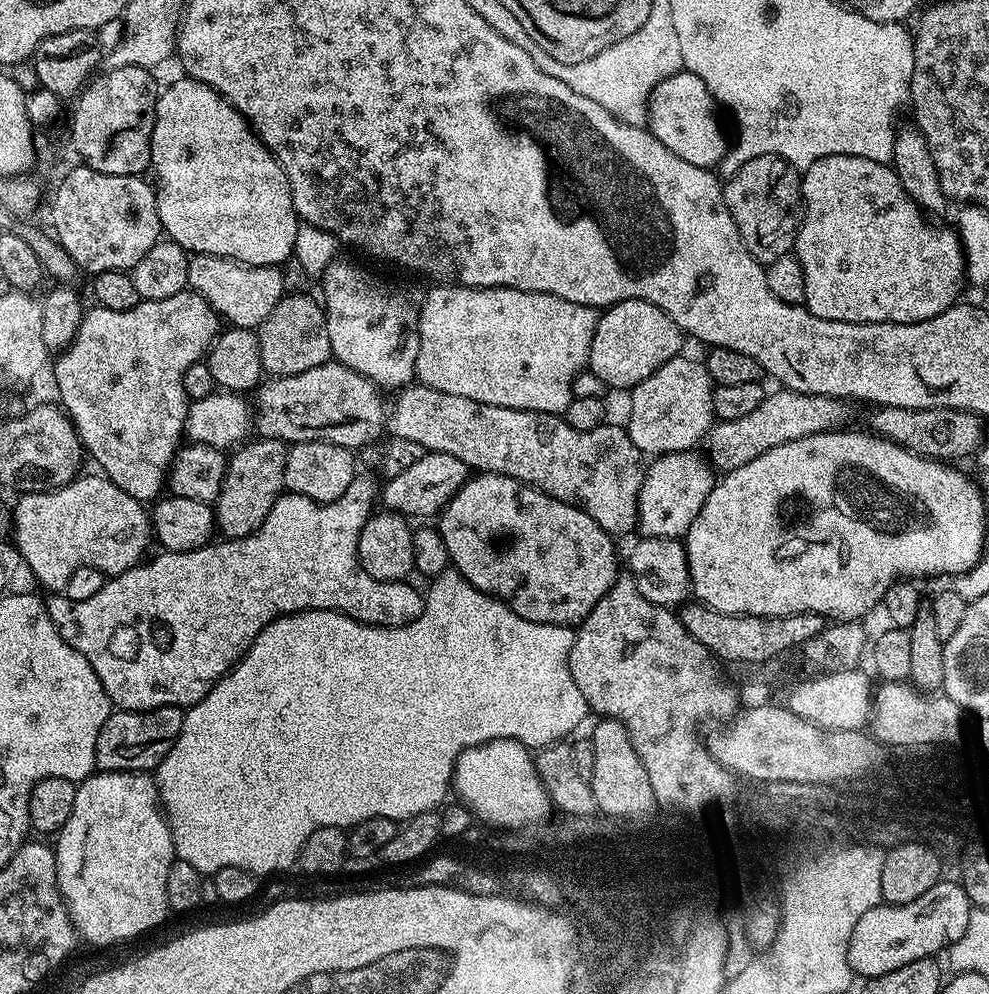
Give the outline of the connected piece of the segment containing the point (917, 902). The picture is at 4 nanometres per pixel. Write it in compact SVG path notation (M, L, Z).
M937 882L918 898L906 904L881 902L864 912L848 939L848 963L857 977L871 978L890 974L898 966L943 953L963 934L972 912L967 894L959 883Z

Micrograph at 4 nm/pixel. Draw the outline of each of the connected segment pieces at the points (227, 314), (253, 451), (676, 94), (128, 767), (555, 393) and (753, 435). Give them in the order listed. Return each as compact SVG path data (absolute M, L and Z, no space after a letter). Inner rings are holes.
M193 255L188 262L188 288L206 298L217 316L231 327L256 330L286 294L280 272L283 271L279 267L250 266L221 256Z
M252 438L227 457L228 469L222 478L222 490L214 501L214 524L223 539L241 540L262 526L266 514L270 514L274 502L285 491L288 449L289 445L283 440Z
M682 70L654 86L648 97L646 127L658 142L662 142L662 146L666 146L666 150L670 150L670 154L678 154L682 162L715 169L730 147L719 114L716 99L710 90L706 90L706 82L692 72Z
M162 706L145 712L113 710L98 734L98 746L94 750L96 766L102 772L151 773L170 754L178 734L182 734L185 709Z
M459 284L432 286L419 310L415 374L419 383L446 394L474 398L474 402L553 414L563 414L571 402L572 380L585 371L590 342L600 321L597 309L578 302L566 302L566 298L554 294L513 288L465 288Z
M787 390L776 391L780 392L774 393L773 396L772 393L765 395L762 406L756 407L750 414L745 414L742 418L713 423L712 429L708 431L706 437L706 445L708 444L706 456L717 473L723 474L738 470L738 466L746 466L746 462L754 462L754 458L758 458L758 454L766 454L766 450L774 450L774 446L782 446L782 442L794 442L798 438L806 438L810 434L831 432L847 425L844 423L848 420L849 405L845 401L829 396L811 396Z

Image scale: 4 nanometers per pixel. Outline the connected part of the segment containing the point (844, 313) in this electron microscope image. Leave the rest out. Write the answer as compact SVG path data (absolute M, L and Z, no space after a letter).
M827 156L816 160L809 168L803 169L800 181L800 195L802 197L802 219L796 234L794 255L802 266L802 274L806 278L806 298L803 307L823 320L834 322L850 322L851 324L917 324L923 320L934 318L961 299L960 287L966 281L966 265L964 250L960 237L948 228L935 228L926 219L925 213L906 194L902 182L898 182L896 169L870 158L857 156Z

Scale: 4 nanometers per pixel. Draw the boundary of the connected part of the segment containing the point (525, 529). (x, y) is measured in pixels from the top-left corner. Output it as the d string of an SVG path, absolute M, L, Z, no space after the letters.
M481 472L467 480L439 513L438 527L451 567L470 586L496 597L530 622L578 626L618 578L613 537L590 514L500 472Z

